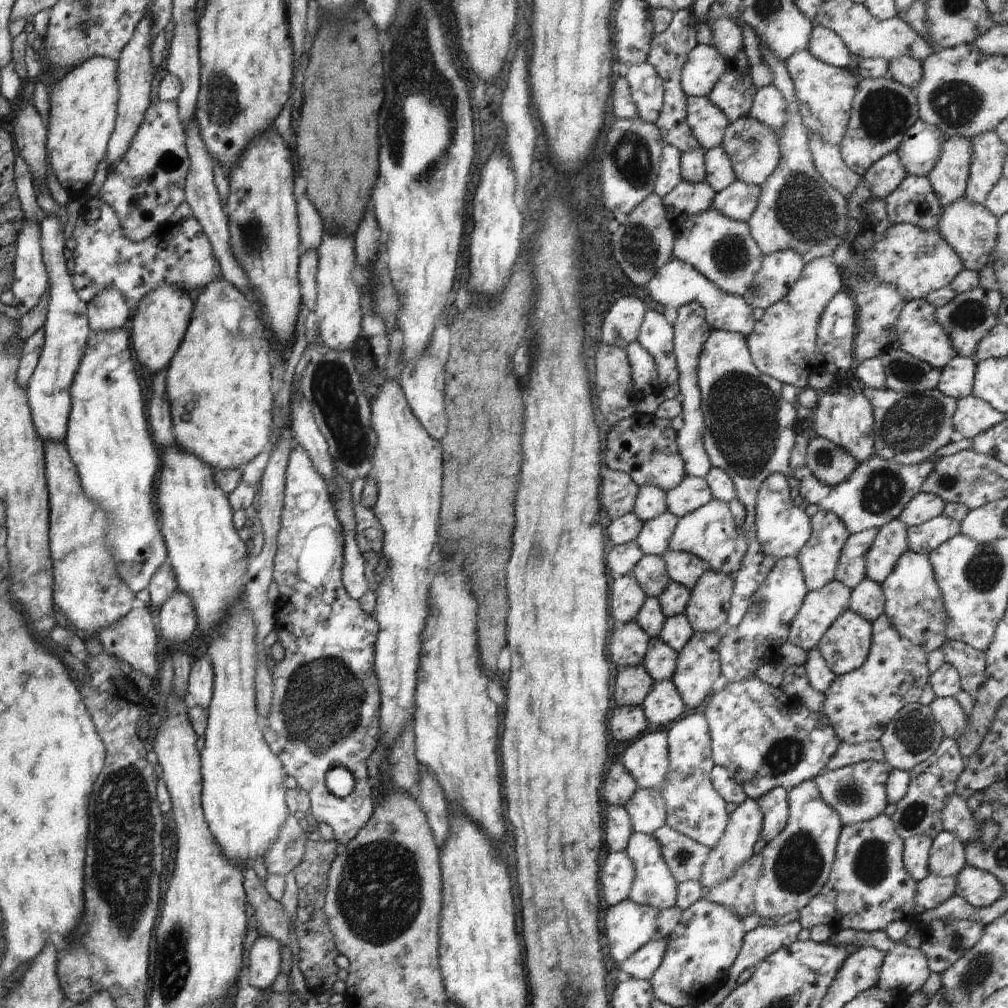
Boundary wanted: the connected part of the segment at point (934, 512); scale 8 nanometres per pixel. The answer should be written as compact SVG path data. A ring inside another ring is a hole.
M920 491L898 516L898 520L907 527L918 526L927 520L942 515L947 502L934 494Z

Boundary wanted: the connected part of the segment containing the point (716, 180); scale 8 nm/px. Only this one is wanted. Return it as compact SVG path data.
M722 145L705 150L705 181L714 192L720 192L737 181L730 160Z

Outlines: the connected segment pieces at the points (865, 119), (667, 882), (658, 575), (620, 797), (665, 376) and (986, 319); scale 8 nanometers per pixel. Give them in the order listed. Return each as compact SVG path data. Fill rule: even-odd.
M891 76L859 81L851 103L846 132L840 142L840 154L846 166L861 177L884 156L895 153L906 131L919 119L916 91L896 82Z
M632 833L625 850L634 863L636 878L630 889L629 899L639 905L650 905L658 909L672 908L676 904L678 882L666 866L660 844L653 835Z
M644 555L631 574L650 598L658 598L670 582L661 555Z
M620 760L614 761L606 769L604 780L604 798L608 805L625 807L634 792L638 790L637 782L632 775L622 766Z
M646 311L638 342L655 360L658 372L658 393L665 399L675 399L679 394L679 374L673 351L674 329L662 313Z
M978 287L962 294L958 293L952 302L947 302L944 306L936 309L934 316L936 316L938 324L944 328L944 332L950 336L956 355L970 358L976 363L974 360L976 348L984 335L996 326L1002 299L1003 296L998 294L998 291L984 290L982 287Z

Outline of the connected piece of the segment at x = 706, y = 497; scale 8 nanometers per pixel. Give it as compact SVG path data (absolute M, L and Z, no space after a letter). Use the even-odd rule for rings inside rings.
M684 475L682 482L665 492L667 512L683 517L712 502L713 496L705 478Z

